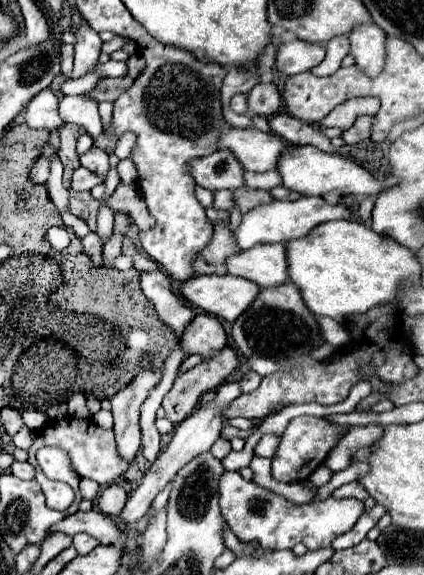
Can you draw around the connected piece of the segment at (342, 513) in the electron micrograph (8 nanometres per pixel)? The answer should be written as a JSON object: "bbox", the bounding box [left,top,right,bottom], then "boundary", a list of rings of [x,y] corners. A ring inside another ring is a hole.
{"bbox":[219,470,363,550],"boundary":[[[225,470],[219,482],[219,506],[225,522],[241,542],[259,542],[261,548],[291,550],[297,542],[303,542],[309,550],[331,546],[333,538],[353,528],[363,512],[363,502],[357,498],[327,498],[323,504],[293,504],[271,490],[265,490],[249,480],[243,480],[237,472]]]}

